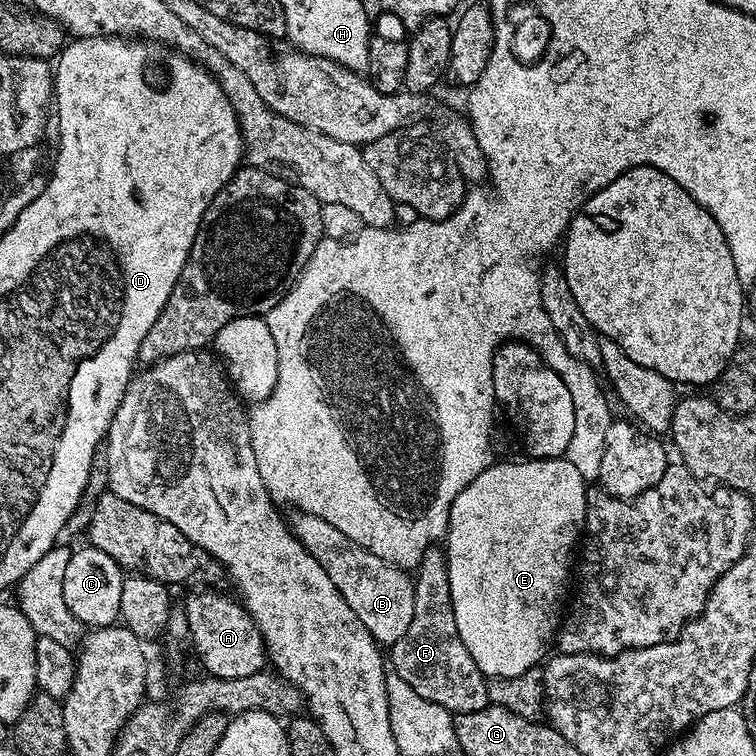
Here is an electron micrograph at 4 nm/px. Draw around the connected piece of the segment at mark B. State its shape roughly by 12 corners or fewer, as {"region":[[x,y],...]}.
{"region":[[314,514],[292,532],[382,646],[414,618],[415,579]]}

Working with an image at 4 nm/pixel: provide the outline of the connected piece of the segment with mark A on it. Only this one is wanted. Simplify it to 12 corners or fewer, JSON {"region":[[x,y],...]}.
{"region":[[196,590],[184,600],[209,677],[246,678],[269,663],[239,599]]}

